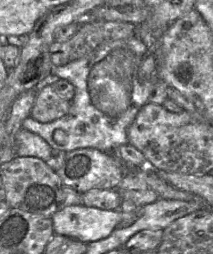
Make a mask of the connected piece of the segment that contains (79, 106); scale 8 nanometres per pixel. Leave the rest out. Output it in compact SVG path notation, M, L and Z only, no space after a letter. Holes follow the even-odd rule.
M135 35L128 39L121 39L121 40L114 40L114 41L106 42L106 43L100 45L95 51L93 51L89 55L85 56L84 58L72 61L72 62L62 65L62 66L55 67L53 70L53 75L56 78L65 79L65 80L69 81L74 86L74 89L75 89L74 97L73 97L72 101L70 101L71 106L70 106L68 114L66 114L65 116L63 116L59 119L56 119L52 122L49 122L49 123L41 123L41 122L38 122L35 119L33 119L32 116L28 116L22 122L22 128L42 137L50 145L50 147L52 149L58 149L58 150L61 150L64 152L70 152L70 151L80 149L80 148L94 148L94 149L98 149L103 152L116 151L116 149L119 146L129 143L128 137L127 137L127 129L130 126L130 124L133 122L133 120L135 119L135 117L136 117L137 113L139 112L139 110L141 109L141 107L143 107L145 104L147 104L149 102L148 98L149 98L150 89L151 89L152 85L154 85L159 80L158 77L156 77L152 80L146 81L146 80L142 80L138 75L139 66L140 66L142 60L144 59L144 57L148 53L149 53L148 44L140 36ZM56 130L60 130L60 132L66 134L65 143L58 144L54 140L54 132Z

